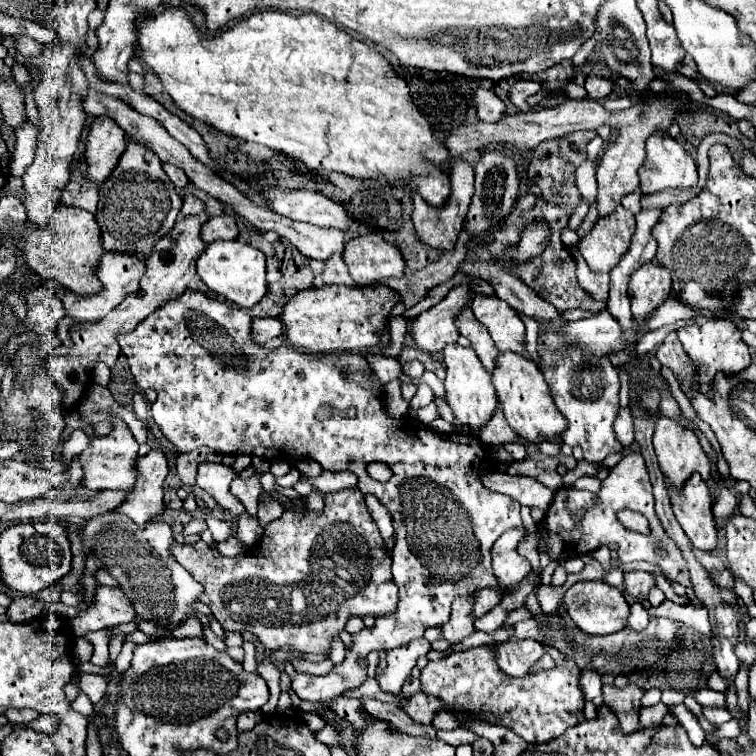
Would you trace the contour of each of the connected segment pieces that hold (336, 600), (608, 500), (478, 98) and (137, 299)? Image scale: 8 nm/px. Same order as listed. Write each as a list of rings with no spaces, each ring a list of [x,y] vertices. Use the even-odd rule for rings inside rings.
[[[346,488],[326,494],[324,502],[326,506],[320,516],[306,512],[302,514],[302,518],[298,518],[298,514],[284,512],[278,520],[264,526],[264,536],[258,542],[258,554],[256,550],[252,550],[246,556],[226,558],[220,552],[210,550],[208,544],[200,540],[194,544],[174,542],[170,546],[174,560],[178,560],[178,564],[182,564],[192,574],[192,578],[204,586],[204,592],[198,596],[198,600],[212,610],[224,630],[248,630],[256,634],[258,640],[270,650],[278,650],[290,644],[300,652],[324,654],[330,648],[330,640],[338,638],[350,616],[362,618],[370,614],[378,618],[394,612],[398,604],[398,586],[394,584],[390,572],[392,558],[384,548],[378,526],[368,514],[362,492],[358,488]],[[284,588],[300,588],[306,598],[306,608],[294,610],[292,592],[282,592]]]
[[[638,452],[630,454],[630,456],[624,456],[608,472],[608,478],[602,480],[600,494],[592,494],[592,492],[586,492],[586,490],[574,490],[574,488],[566,488],[566,486],[556,490],[556,498],[550,504],[550,508],[546,510],[546,518],[540,522],[540,530],[538,532],[542,532],[546,536],[544,540],[538,542],[538,548],[548,552],[548,556],[552,560],[568,560],[568,558],[574,558],[574,556],[590,554],[590,552],[594,552],[600,546],[616,544],[618,546],[618,558],[622,562],[648,560],[652,564],[658,564],[666,572],[668,578],[680,582],[686,588],[692,588],[690,578],[688,578],[686,562],[684,562],[678,546],[662,530],[662,524],[660,524],[660,520],[658,520],[658,516],[654,512],[652,484],[650,484],[644,460],[642,460],[642,456]],[[624,508],[636,510],[636,512],[640,512],[640,514],[644,514],[648,518],[650,528],[652,528],[650,536],[644,536],[644,534],[638,534],[638,532],[630,532],[618,522],[616,514],[618,514],[618,510],[624,510]],[[578,510],[584,510],[586,514],[576,522],[574,520],[574,512],[578,512]],[[656,542],[662,542],[666,546],[666,556],[660,556],[656,552]]]
[[[478,88],[474,92],[474,104],[478,108],[478,118],[484,122],[498,122],[506,112],[506,104],[492,90]]]
[[[198,216],[180,218],[174,228],[162,240],[158,240],[152,256],[146,260],[146,274],[140,280],[138,292],[126,296],[110,314],[106,314],[106,318],[96,320],[94,324],[82,324],[82,328],[70,328],[70,338],[74,342],[72,348],[68,350],[66,346],[60,346],[52,350],[46,360],[46,372],[50,380],[62,390],[62,408],[76,408],[80,404],[80,400],[84,398],[82,392],[86,392],[86,386],[92,380],[90,374],[98,362],[114,368],[120,354],[118,334],[132,332],[136,324],[140,324],[146,316],[150,316],[150,312],[166,304],[166,300],[176,300],[176,296],[182,296],[182,292],[188,288],[188,282],[196,276],[196,260],[200,258],[204,248],[206,244],[200,238]]]

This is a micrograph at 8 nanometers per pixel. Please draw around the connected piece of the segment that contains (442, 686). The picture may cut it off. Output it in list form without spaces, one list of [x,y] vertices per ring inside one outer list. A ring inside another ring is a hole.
[[[476,646],[456,652],[440,662],[428,662],[420,672],[420,690],[442,700],[444,708],[434,714],[432,726],[436,730],[454,730],[456,718],[484,720],[512,728],[526,742],[538,744],[562,736],[570,726],[584,720],[584,694],[578,686],[580,668],[564,656],[562,666],[552,670],[536,670],[524,678],[504,674],[496,664],[494,646]]]

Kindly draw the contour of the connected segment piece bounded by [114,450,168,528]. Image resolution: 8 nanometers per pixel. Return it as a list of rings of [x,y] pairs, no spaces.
[[[152,450],[146,456],[140,456],[136,488],[126,496],[126,500],[114,512],[128,516],[132,522],[144,528],[146,522],[164,512],[162,484],[166,474],[168,474],[168,462],[164,452]]]

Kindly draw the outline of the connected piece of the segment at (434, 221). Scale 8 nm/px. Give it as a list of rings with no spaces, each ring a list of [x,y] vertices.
[[[462,160],[454,162],[452,168],[450,168],[450,180],[452,180],[452,194],[442,208],[430,208],[418,194],[412,194],[412,200],[414,200],[412,220],[414,220],[416,234],[424,244],[428,244],[436,250],[454,248],[454,244],[458,240],[458,232],[462,230],[462,222],[466,218],[470,200],[474,196],[474,168],[468,162],[462,162]]]

